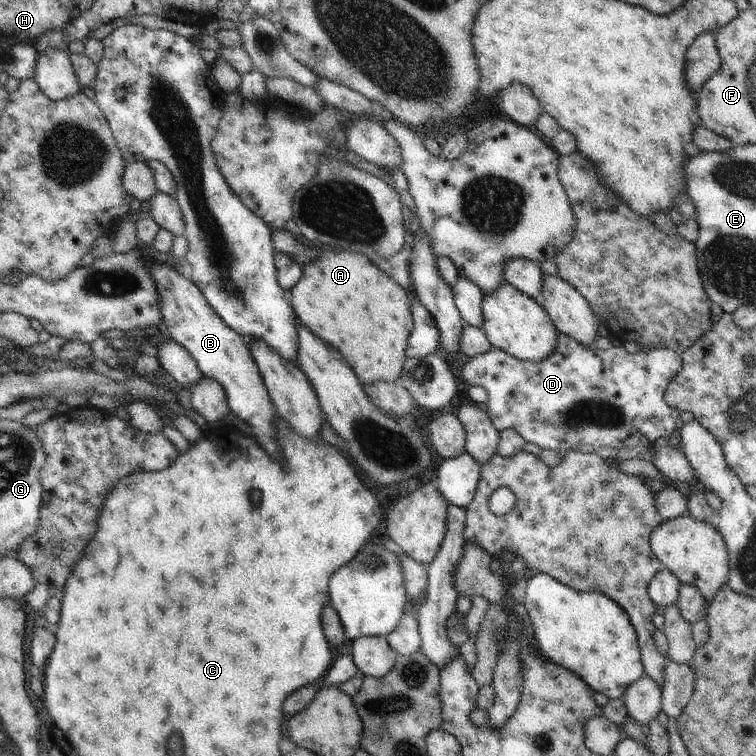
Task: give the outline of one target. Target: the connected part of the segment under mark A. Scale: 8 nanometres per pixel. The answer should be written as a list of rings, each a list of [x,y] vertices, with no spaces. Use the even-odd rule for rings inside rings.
[[[336,249],[322,250],[315,259],[303,266],[300,280],[291,288],[295,315],[302,325],[342,352],[362,385],[376,381],[396,382],[407,359],[405,350],[413,329],[408,294],[392,277],[372,263],[367,255]]]

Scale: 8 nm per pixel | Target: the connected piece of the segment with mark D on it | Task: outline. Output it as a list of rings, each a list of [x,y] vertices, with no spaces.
[[[558,332],[557,347],[538,362],[517,359],[492,346],[485,355],[467,359],[459,367],[458,375],[469,386],[483,386],[487,390],[487,413],[499,431],[516,429],[527,442],[552,451],[565,451],[568,448],[592,451],[602,446],[622,450],[646,447],[653,445],[658,438],[677,435],[680,411],[664,402],[664,393],[682,365],[681,353],[672,349],[660,348],[646,354],[644,351],[631,354],[625,351],[621,342],[618,346],[596,351]]]

